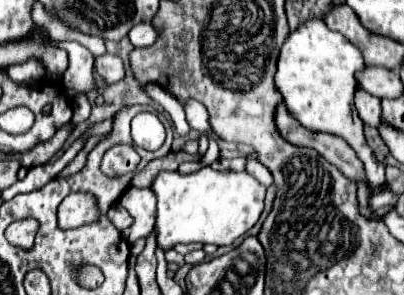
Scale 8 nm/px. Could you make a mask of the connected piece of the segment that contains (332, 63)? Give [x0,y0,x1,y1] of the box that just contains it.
[275,20,385,192]

